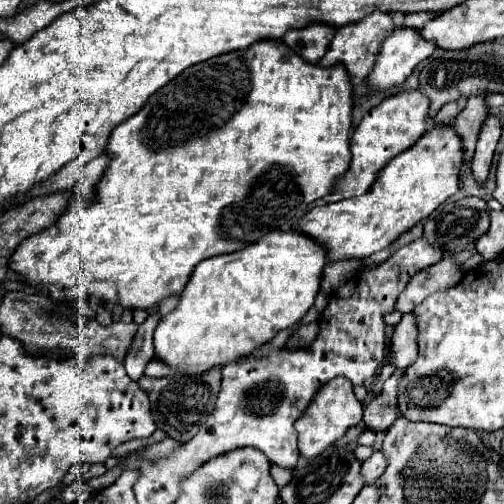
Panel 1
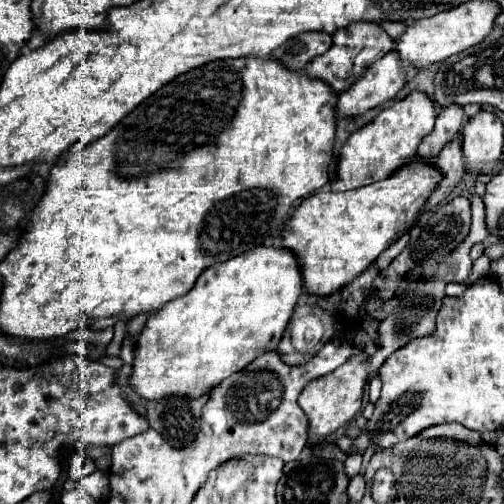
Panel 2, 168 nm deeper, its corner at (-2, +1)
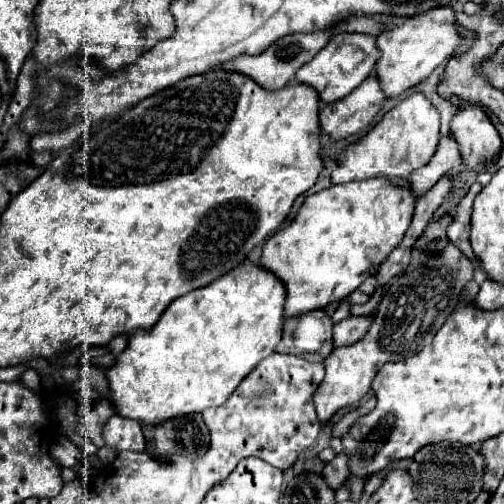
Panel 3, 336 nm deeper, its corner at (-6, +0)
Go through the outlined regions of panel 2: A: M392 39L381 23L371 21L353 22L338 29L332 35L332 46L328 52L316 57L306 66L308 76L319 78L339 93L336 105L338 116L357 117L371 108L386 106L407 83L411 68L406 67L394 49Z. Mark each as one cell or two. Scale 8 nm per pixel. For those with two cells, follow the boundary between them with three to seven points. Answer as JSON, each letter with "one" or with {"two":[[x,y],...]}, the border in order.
{"A":{"two":[[392,49],[376,59],[352,85],[339,93]]}}

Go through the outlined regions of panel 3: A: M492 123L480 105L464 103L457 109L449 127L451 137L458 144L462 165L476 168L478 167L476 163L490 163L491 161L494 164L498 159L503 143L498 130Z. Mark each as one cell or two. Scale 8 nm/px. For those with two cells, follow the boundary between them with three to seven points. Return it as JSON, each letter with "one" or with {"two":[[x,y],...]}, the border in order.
{"A":"one"}

